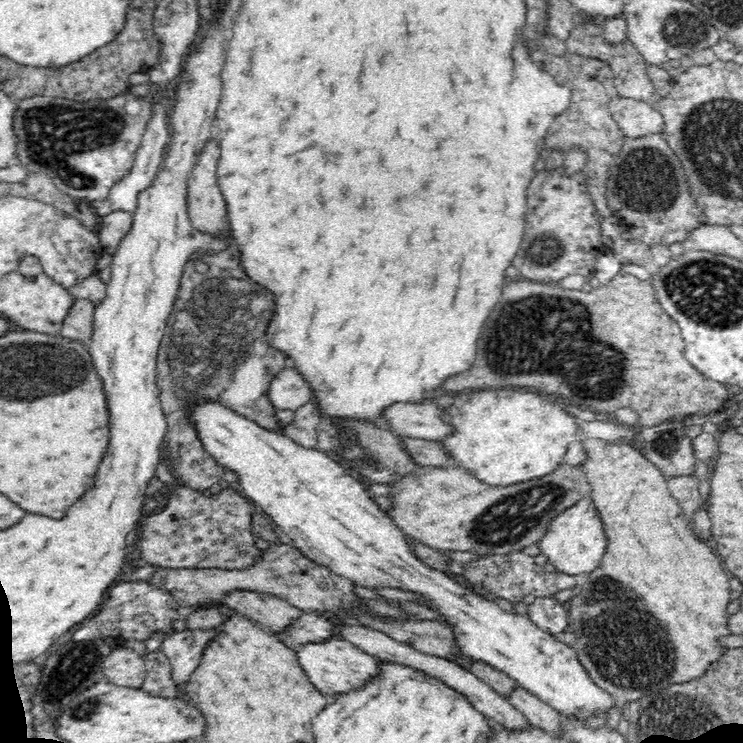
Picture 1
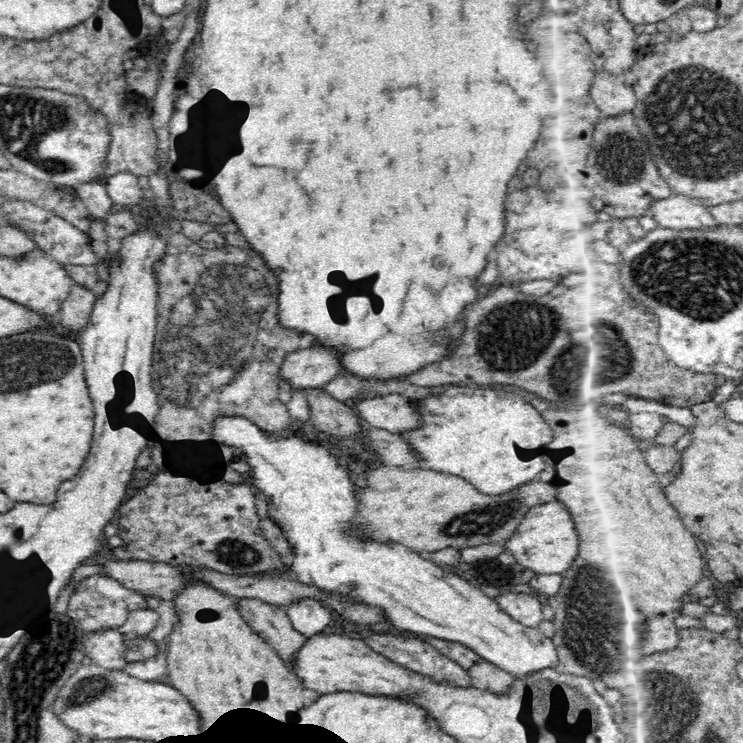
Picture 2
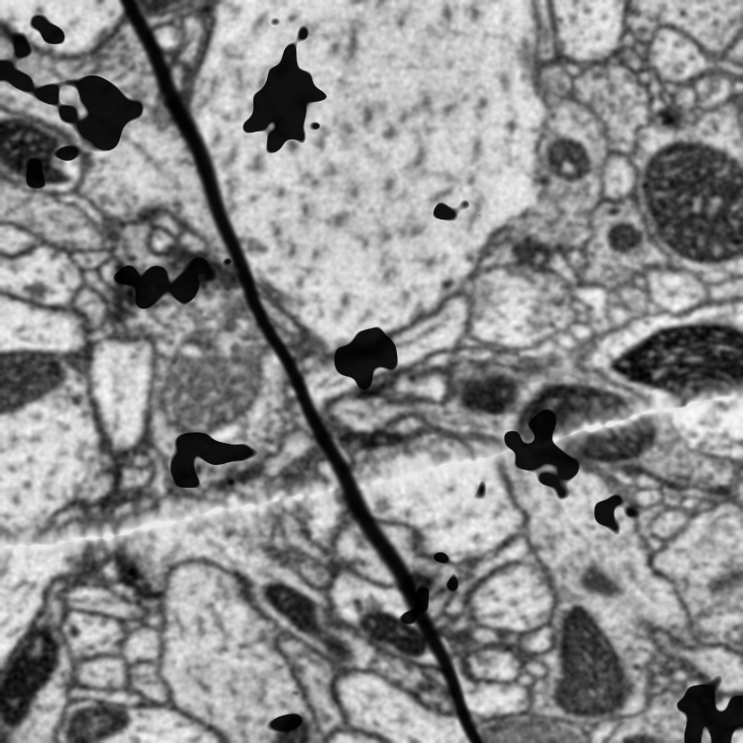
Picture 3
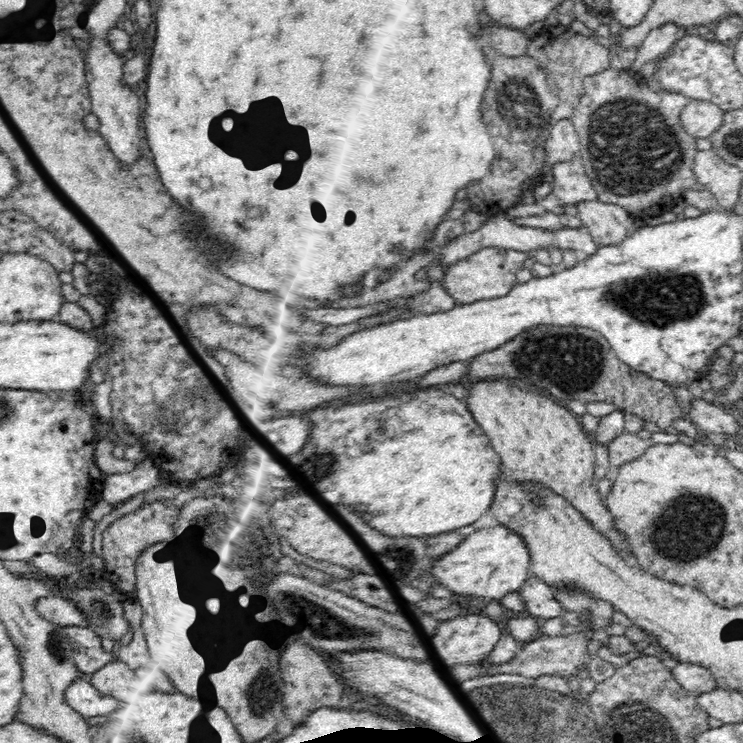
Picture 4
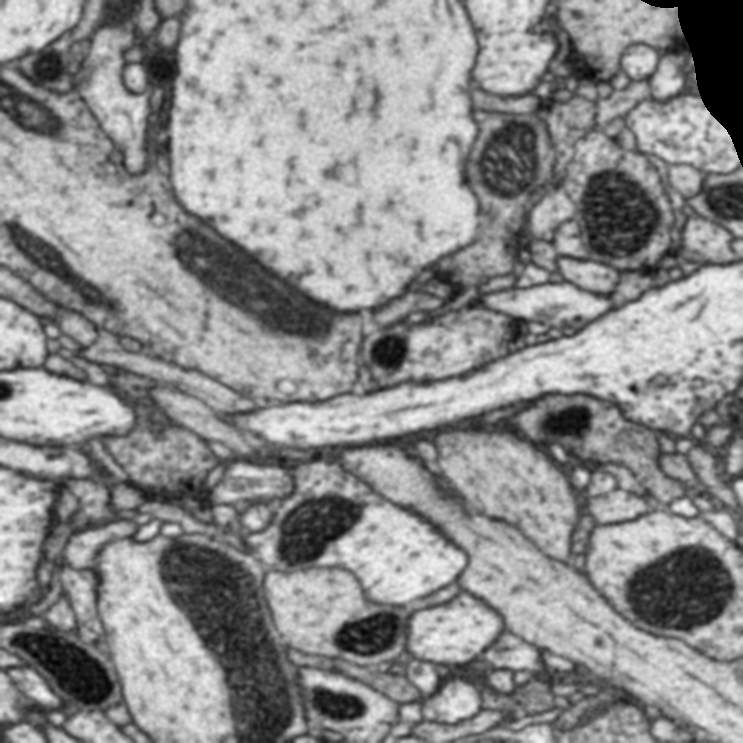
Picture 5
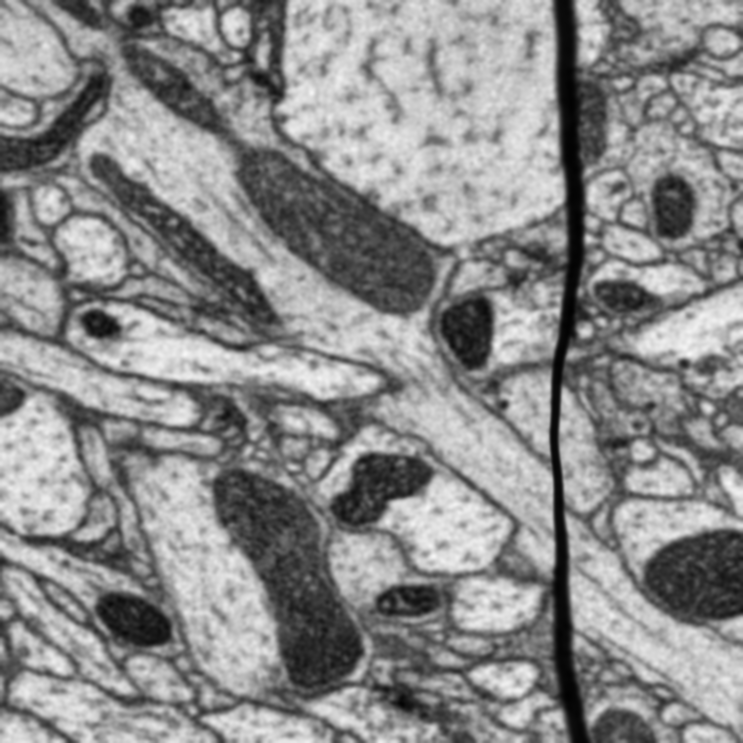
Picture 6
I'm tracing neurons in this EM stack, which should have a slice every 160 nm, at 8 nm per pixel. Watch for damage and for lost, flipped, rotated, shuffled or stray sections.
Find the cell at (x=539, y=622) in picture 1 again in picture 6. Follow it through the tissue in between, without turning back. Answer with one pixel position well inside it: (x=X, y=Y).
(x=506, y=679)

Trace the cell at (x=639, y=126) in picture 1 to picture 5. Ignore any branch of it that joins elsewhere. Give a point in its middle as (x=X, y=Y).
(x=556, y=207)

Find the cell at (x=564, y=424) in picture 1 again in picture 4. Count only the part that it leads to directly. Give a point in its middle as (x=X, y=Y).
(x=416, y=456)

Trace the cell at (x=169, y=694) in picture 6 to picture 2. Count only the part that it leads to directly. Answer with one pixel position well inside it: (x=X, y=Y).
(x=106, y=649)

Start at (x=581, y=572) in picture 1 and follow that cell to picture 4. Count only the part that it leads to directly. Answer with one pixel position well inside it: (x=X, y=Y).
(x=492, y=562)

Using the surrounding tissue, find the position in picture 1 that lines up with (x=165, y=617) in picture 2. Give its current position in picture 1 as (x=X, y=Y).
(x=188, y=626)

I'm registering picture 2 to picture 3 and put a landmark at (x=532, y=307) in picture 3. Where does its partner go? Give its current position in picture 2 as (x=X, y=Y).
(x=547, y=247)

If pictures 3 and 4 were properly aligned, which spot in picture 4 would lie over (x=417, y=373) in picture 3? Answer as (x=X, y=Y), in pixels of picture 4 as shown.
(x=415, y=330)

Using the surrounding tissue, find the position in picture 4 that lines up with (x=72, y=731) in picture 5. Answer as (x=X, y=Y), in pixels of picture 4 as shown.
(x=106, y=687)

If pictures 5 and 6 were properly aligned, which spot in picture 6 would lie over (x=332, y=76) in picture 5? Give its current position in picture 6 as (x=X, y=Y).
(x=439, y=32)

